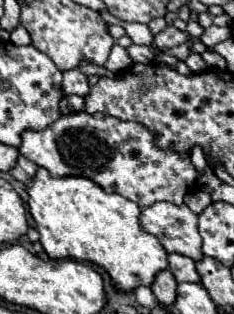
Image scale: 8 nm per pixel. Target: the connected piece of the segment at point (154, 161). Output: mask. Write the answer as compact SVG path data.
M67 114L49 124L41 132L25 130L19 152L45 168L53 178L83 176L99 184L107 192L121 194L141 208L155 202L183 204L187 192L197 184L197 170L191 164L191 152L187 156L177 154L175 146L163 150L155 144L155 134L139 122L123 122L107 114Z

